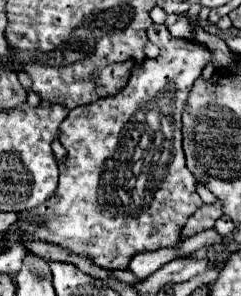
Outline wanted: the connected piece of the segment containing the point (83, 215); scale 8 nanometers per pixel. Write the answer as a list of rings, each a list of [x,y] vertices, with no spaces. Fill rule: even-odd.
[[[151,24],[149,30],[147,30],[147,38],[155,46],[161,48],[161,54],[155,60],[145,60],[143,66],[139,66],[139,70],[135,70],[131,74],[131,80],[129,80],[127,88],[123,88],[117,96],[99,98],[91,104],[77,106],[69,112],[67,120],[63,120],[61,126],[59,126],[59,140],[61,140],[63,148],[67,150],[67,156],[65,156],[63,162],[59,162],[59,186],[57,186],[55,194],[47,202],[43,202],[43,206],[37,206],[31,212],[23,210],[23,212],[17,214],[17,222],[19,222],[19,226],[23,228],[25,234],[35,234],[41,240],[47,240],[51,244],[59,244],[59,246],[63,246],[63,248],[67,248],[67,250],[83,256],[83,258],[93,260],[97,266],[109,268],[109,270],[127,270],[131,258],[139,252],[157,250],[157,248],[177,248],[177,244],[181,242],[181,230],[183,230],[187,218],[203,204],[199,194],[197,194],[197,188],[195,188],[197,180],[185,166],[185,154],[183,154],[183,148],[181,148],[181,112],[183,112],[183,106],[187,104],[187,96],[189,96],[189,90],[191,90],[193,82],[199,78],[203,66],[211,60],[211,52],[203,44],[173,38],[163,24]],[[155,114],[159,114],[159,118],[157,118],[157,122],[151,122],[153,120],[151,116],[155,116]]]

